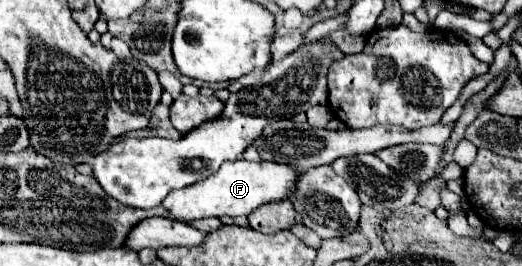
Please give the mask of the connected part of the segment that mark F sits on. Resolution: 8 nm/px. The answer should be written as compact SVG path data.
M248 160L224 162L220 170L208 176L206 180L190 184L186 188L172 190L164 198L162 206L168 210L168 214L174 220L182 220L182 222L192 222L208 216L216 216L216 218L242 216L242 214L250 214L262 204L288 198L288 194L294 188L296 174L298 172L294 168L278 162L248 162Z

